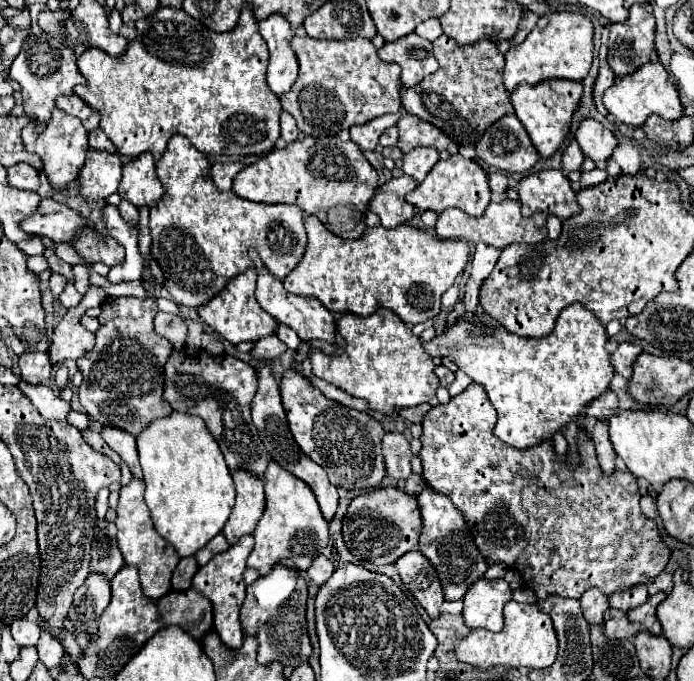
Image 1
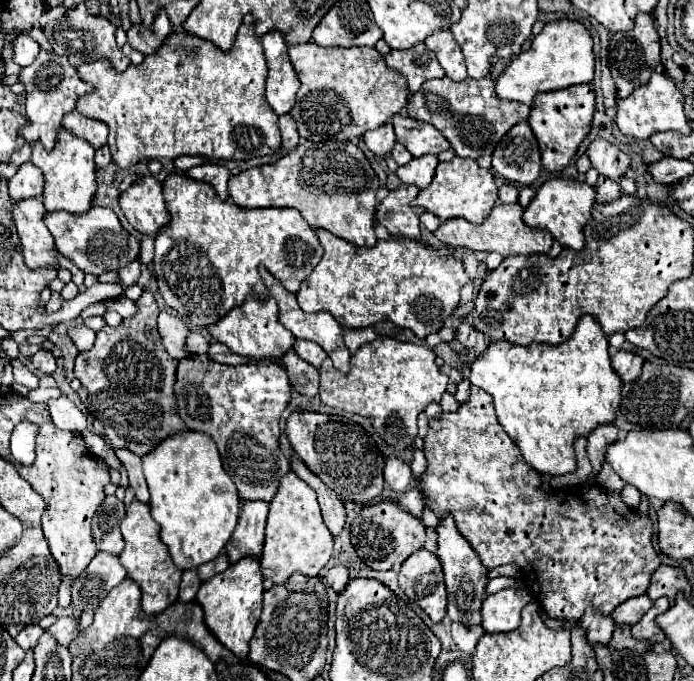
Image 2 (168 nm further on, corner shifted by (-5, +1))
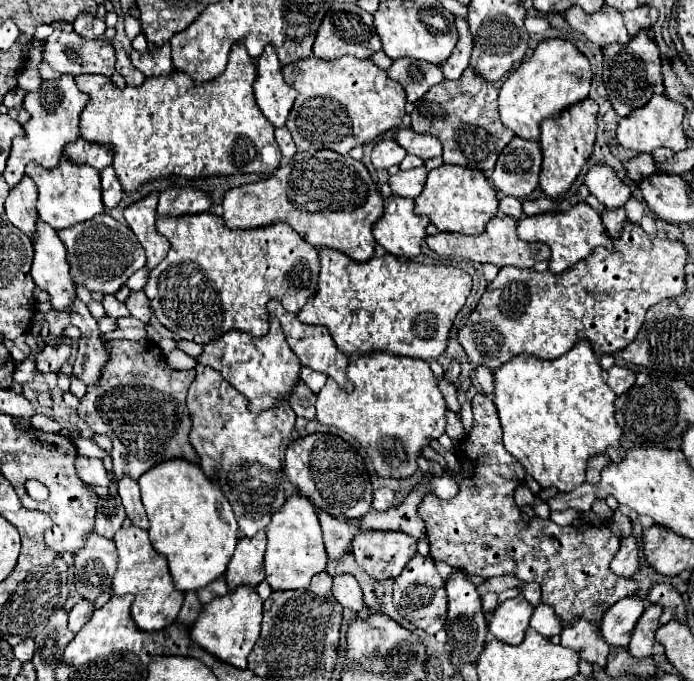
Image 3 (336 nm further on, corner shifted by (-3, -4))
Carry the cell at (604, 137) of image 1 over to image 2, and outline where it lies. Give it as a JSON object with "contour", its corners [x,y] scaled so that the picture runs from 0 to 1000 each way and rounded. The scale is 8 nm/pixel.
{"contour":[[[856,206],[850,217],[844,220],[844,229],[850,232],[853,244],[862,250],[862,256],[879,261],[879,264],[893,264],[905,247],[908,247],[908,232],[885,211],[873,206]]]}

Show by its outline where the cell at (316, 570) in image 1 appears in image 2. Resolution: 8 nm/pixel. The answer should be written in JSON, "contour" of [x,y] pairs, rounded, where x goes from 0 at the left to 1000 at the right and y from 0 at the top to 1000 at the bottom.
{"contour":[[[481,831],[476,837],[467,840],[467,852],[473,855],[473,860],[481,866],[481,869],[496,869],[496,863],[501,860],[504,855],[504,846],[501,846],[501,834],[496,831]]]}

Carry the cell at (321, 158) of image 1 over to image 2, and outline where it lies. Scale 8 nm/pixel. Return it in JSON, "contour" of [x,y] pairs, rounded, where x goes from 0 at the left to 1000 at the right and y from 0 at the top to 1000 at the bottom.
{"contour":[[[438,206],[401,238],[360,247],[329,264],[331,297],[346,305],[427,305],[450,335],[467,335],[527,364],[545,352],[539,344],[542,279],[545,261],[524,223],[507,209],[458,211]]]}

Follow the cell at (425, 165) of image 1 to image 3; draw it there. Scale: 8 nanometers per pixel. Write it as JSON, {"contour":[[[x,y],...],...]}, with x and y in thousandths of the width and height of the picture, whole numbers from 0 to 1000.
{"contour":[[[611,242],[594,251],[573,251],[571,257],[562,260],[565,286],[599,292],[614,272],[614,257],[617,257],[617,248]]]}

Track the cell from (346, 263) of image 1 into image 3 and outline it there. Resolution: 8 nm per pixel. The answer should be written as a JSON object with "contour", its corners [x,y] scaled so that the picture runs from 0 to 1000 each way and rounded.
{"contour":[[[461,363],[461,410],[458,424],[444,439],[444,445],[429,457],[432,471],[447,477],[470,477],[487,512],[499,521],[507,518],[536,518],[556,515],[568,521],[585,521],[599,527],[628,527],[646,504],[646,486],[651,480],[654,465],[666,454],[677,421],[680,407],[660,395],[643,389],[611,389],[591,380],[573,380],[571,374],[536,377],[527,386],[516,386],[496,374],[493,369]]]}

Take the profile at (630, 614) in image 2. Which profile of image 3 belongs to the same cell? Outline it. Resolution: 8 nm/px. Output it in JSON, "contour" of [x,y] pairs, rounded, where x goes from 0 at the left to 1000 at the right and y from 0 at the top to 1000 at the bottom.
{"contour":[[[908,874],[905,880],[893,880],[893,885],[885,885],[873,900],[865,915],[865,930],[870,938],[876,938],[879,947],[896,947],[905,950],[905,938],[911,935],[911,927],[928,900],[931,885]]]}

